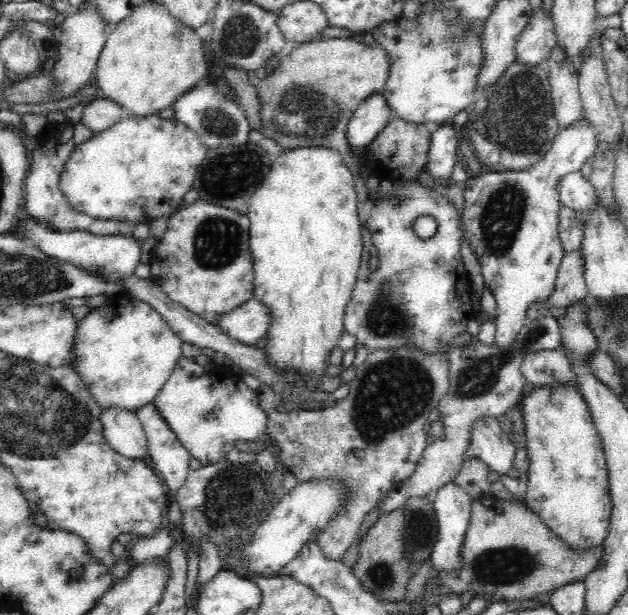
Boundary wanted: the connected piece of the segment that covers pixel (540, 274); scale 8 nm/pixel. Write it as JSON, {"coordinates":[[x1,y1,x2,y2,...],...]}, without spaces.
{"coordinates":[[581,117,577,119,570,127,560,130,557,136,553,140,551,148,545,153,545,156,541,160,535,162,531,168,527,170,507,170,507,172,495,172,495,171,485,171,481,176,475,176,467,178,464,192,464,204,463,204,463,216,464,216,464,237,469,243,473,254,477,257,480,262,483,278,485,284,489,286,490,292,495,297,496,301,496,316,493,318,495,324,495,342,494,345,498,348,509,348,511,342,516,338,517,334,521,332,524,324,527,322,525,317,527,308,529,305,538,302,543,304,549,296,552,295,556,276,558,273,559,265,561,264,562,258,565,252,563,252,561,241,559,238,559,217,560,217,560,200,559,195,557,195,558,182,561,177,565,175,577,172,581,170,581,166,585,164,586,160,595,154,595,148,597,148,597,137,595,137,595,130,591,129,589,125,589,119,587,117]]}

